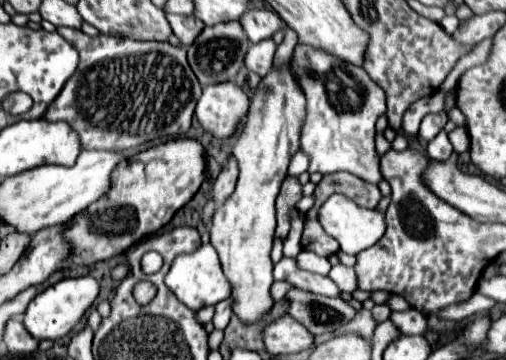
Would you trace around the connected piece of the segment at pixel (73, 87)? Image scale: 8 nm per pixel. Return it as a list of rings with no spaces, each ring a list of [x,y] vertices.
[[[63,26],[57,32],[77,48],[81,60],[79,70],[47,108],[45,120],[63,120],[73,126],[81,146],[89,150],[129,150],[141,146],[141,142],[145,144],[159,136],[185,134],[189,130],[201,86],[187,62],[185,48],[171,46],[169,42],[139,42],[105,34],[91,38],[81,30]]]

